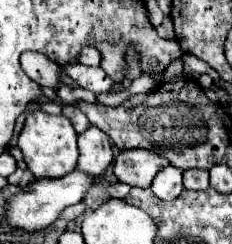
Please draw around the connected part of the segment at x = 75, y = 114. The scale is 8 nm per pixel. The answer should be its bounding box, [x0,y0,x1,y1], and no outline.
[62,105,90,133]

